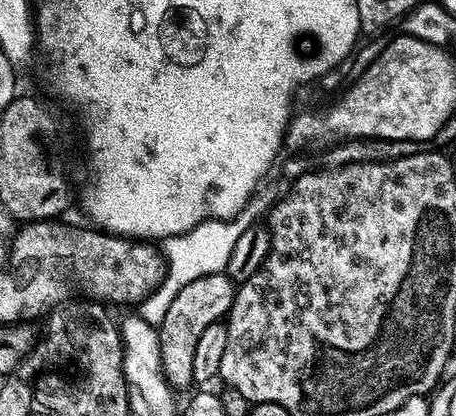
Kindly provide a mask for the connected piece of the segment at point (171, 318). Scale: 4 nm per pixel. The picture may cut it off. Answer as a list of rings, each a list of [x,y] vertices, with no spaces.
[[[225,272],[210,274],[190,281],[183,289],[178,289],[178,297],[170,301],[170,309],[160,316],[160,361],[164,371],[164,380],[169,387],[193,386],[194,349],[202,331],[216,321],[223,320],[232,307],[232,299],[236,296],[236,287]]]

